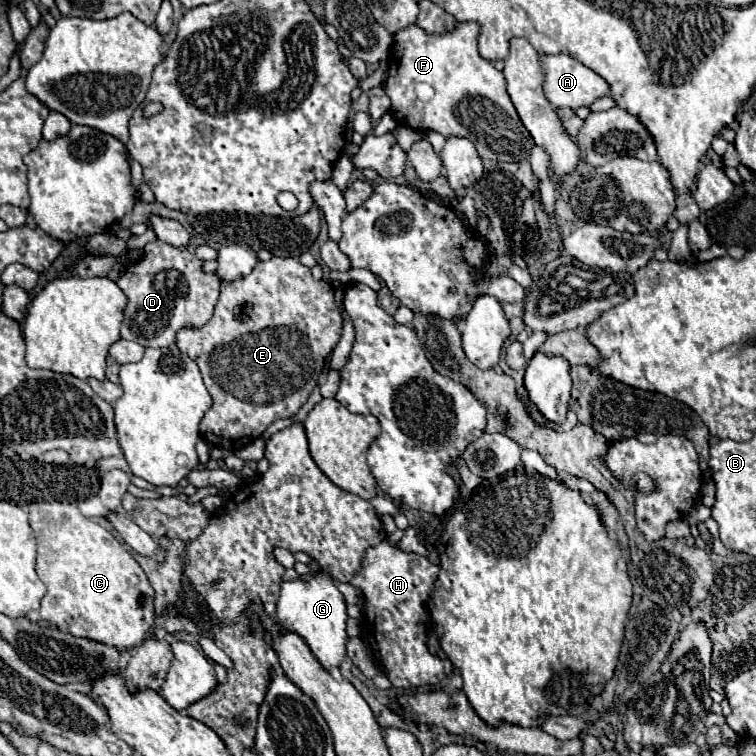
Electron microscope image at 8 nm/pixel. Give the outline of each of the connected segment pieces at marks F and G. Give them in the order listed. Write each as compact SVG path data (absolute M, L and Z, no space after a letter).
M459 23L457 29L451 31L451 33L447 33L447 35L427 35L425 31L419 31L417 25L411 25L411 27L399 31L399 35L393 37L393 49L391 49L391 55L389 55L389 77L387 77L387 81L385 81L385 85L383 85L387 97L391 99L391 115L393 115L401 125L407 125L407 121L409 121L409 125L411 125L413 129L417 129L417 131L437 131L437 133L441 133L443 137L463 135L463 137L467 137L467 139L471 139L471 141L475 143L481 159L489 159L489 161L497 161L497 163L501 163L501 161L505 161L505 163L525 161L525 159L529 157L531 149L535 147L535 143L533 143L529 131L523 127L523 123L521 123L521 119L519 119L519 115L517 115L517 111L515 111L515 107L513 107L513 103L511 103L511 99L509 99L507 81L505 81L503 73L497 71L491 61L487 61L487 59L483 59L483 57L479 55L479 51L477 51L477 37L479 37L479 25L477 25L477 23Z
M315 569L309 575L299 575L293 581L283 581L275 619L281 625L281 629L295 631L297 635L301 635L323 667L339 667L339 663L345 657L345 643L349 639L345 633L345 623L349 615L347 603L331 575L327 575L321 569Z

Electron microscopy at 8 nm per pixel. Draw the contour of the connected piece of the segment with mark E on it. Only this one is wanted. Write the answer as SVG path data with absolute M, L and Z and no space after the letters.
M297 259L259 261L251 275L221 285L213 317L199 329L177 333L177 347L191 357L203 375L203 383L213 397L211 409L201 419L201 437L213 447L237 451L255 441L275 419L291 417L307 401L319 383L325 361L341 337L343 317L333 299L329 281L315 281L311 269Z

